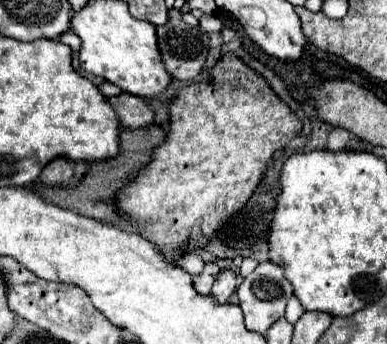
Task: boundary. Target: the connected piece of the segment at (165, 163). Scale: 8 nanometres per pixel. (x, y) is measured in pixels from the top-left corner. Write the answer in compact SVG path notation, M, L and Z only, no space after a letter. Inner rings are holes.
M227 53L223 55L215 67L209 71L209 79L207 81L201 81L201 83L191 83L189 87L183 87L173 99L171 99L171 105L169 105L169 133L165 137L165 143L155 149L151 161L145 165L143 173L139 173L139 177L135 177L135 181L131 181L131 185L127 185L127 189L121 189L119 191L119 197L115 197L113 205L119 205L119 209L123 209L123 213L131 213L131 221L135 221L137 225L137 231L141 237L149 239L161 253L163 257L167 257L167 261L171 261L173 265L177 265L177 259L189 251L195 251L195 249L203 249L213 237L215 233L219 233L219 229L227 223L227 217L231 217L233 213L237 213L245 203L247 199L253 195L263 171L267 169L267 163L269 159L273 157L273 153L277 149L285 149L289 145L289 141L301 131L301 121L295 117L295 113L271 91L271 87L267 85L267 81L257 75L253 69L249 69L241 59L237 59L233 53Z

